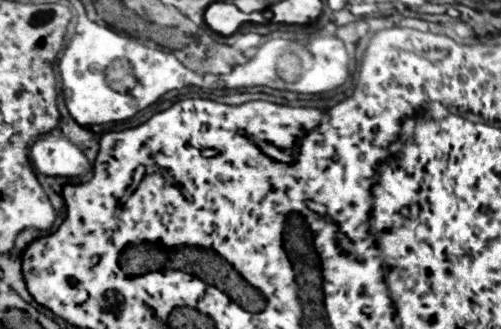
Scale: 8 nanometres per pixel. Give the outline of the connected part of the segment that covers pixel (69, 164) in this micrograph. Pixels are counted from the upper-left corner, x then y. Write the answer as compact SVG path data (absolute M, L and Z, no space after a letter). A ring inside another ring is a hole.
M44 134L40 140L34 142L30 158L36 170L46 176L74 178L88 174L92 168L78 146L74 146L68 138L56 138L52 134Z

